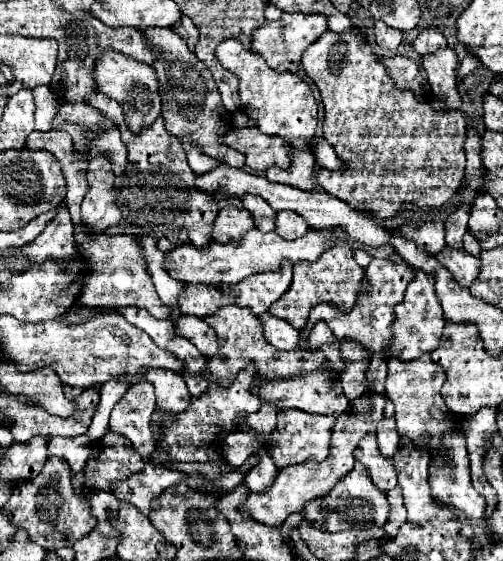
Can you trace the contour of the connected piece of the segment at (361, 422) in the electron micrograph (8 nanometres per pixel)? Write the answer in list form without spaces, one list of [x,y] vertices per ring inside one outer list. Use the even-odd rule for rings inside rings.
[[[367,392],[363,394],[363,397],[353,401],[351,409],[337,417],[329,457],[321,463],[309,461],[309,463],[285,467],[285,471],[279,471],[275,483],[271,487],[267,487],[265,491],[261,491],[261,493],[247,491],[247,499],[239,507],[241,515],[247,515],[249,519],[263,523],[267,527],[281,527],[291,513],[301,513],[307,501],[327,497],[329,491],[337,485],[337,481],[341,481],[353,469],[353,465],[355,465],[353,451],[355,451],[359,439],[363,439],[367,433],[375,433],[375,427],[383,417],[385,403],[387,403],[387,397]]]

